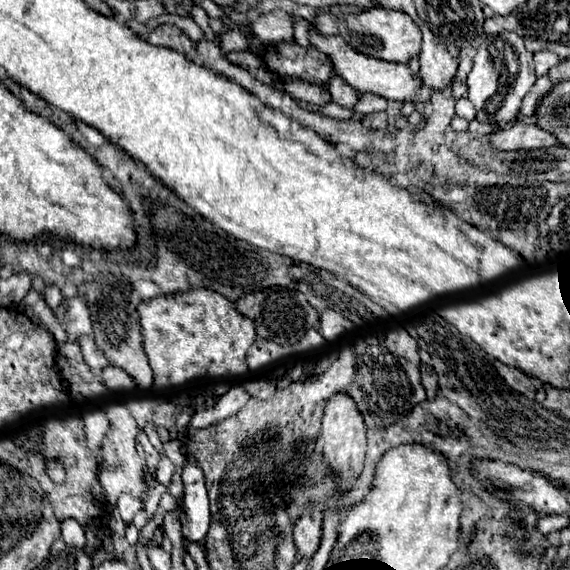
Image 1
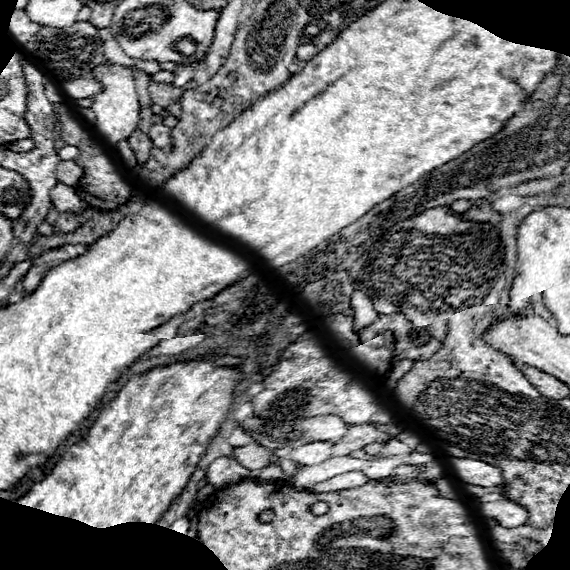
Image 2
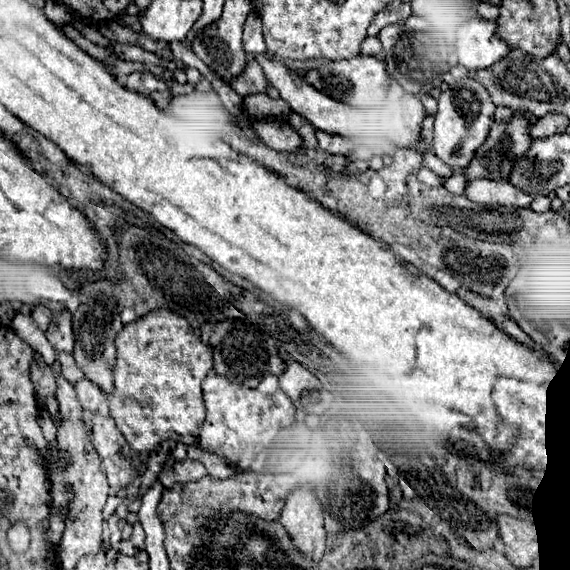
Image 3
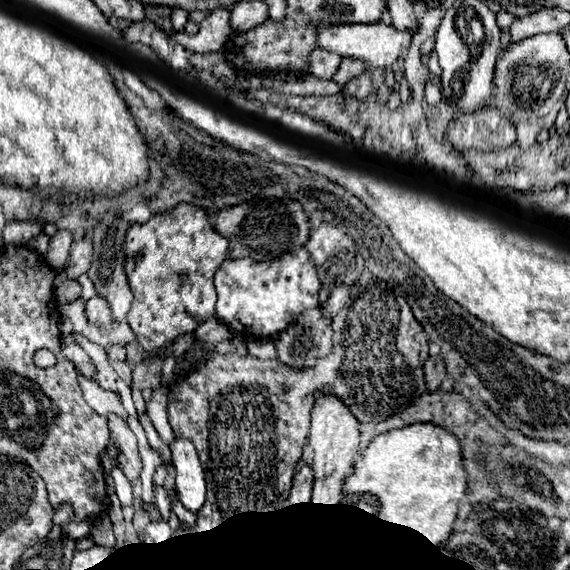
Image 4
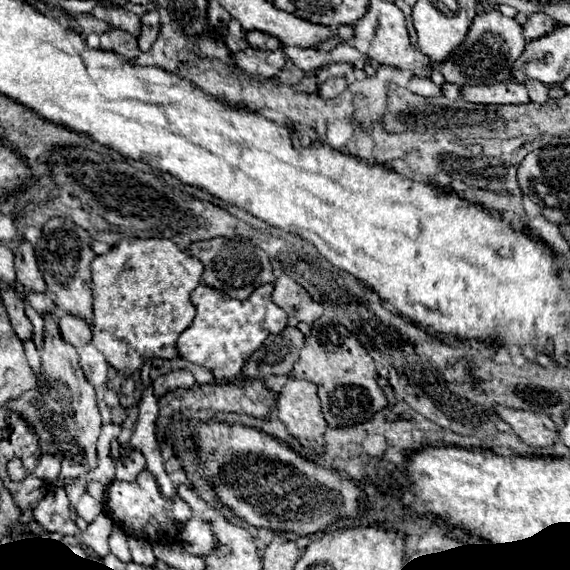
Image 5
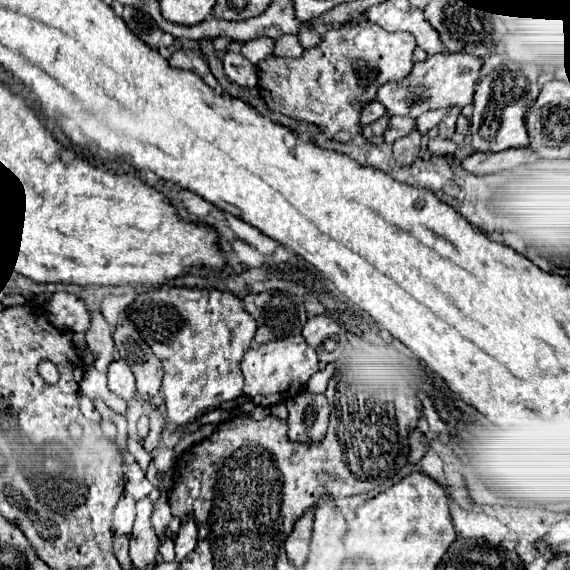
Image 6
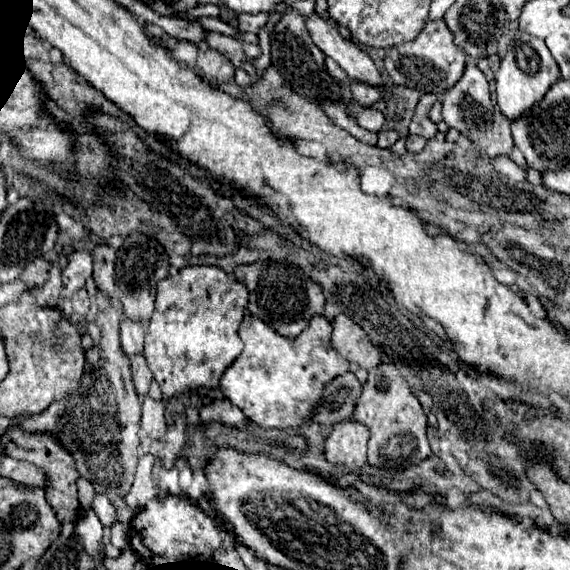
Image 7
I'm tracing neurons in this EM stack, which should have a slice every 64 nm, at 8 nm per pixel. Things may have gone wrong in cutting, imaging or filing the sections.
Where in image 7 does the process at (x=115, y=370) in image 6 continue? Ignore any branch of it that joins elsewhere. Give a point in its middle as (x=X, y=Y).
(x=132, y=333)

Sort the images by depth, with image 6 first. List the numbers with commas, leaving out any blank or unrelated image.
6, 2, 4, 1, 3, 5, 7

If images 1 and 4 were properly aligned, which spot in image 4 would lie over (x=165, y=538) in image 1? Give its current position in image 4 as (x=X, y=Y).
(x=163, y=514)

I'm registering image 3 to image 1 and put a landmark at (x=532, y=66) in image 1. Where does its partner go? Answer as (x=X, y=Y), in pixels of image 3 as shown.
(x=492, y=120)

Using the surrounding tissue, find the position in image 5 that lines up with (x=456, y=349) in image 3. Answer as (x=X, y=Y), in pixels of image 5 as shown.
(x=462, y=247)

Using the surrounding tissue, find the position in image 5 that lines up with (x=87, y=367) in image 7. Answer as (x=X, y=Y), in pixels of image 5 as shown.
(x=34, y=357)

